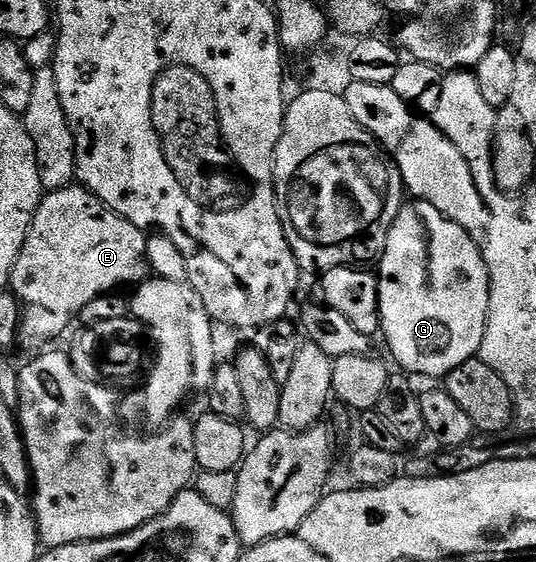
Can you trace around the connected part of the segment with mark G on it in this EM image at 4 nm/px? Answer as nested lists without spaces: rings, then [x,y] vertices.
[[[406,201],[391,224],[380,266],[377,280],[380,333],[385,334],[385,342],[402,371],[441,380],[459,368],[459,364],[478,357],[489,315],[489,273],[475,240],[471,240],[467,231],[431,204]]]

